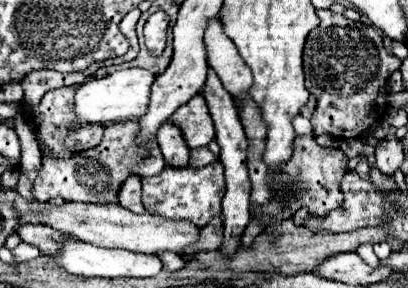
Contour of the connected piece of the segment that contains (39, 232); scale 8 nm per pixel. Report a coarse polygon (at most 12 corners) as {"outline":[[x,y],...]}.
{"outline":[[23,224],[17,234],[45,256],[57,252],[63,232]]}

